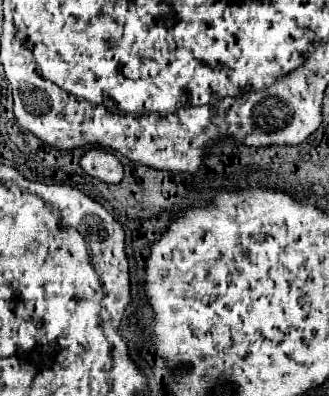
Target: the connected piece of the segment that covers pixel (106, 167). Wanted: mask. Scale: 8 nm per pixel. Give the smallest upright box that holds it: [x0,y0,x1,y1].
[80,149,124,183]

